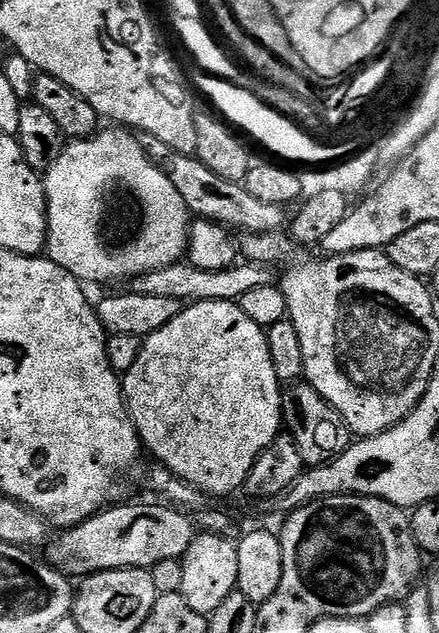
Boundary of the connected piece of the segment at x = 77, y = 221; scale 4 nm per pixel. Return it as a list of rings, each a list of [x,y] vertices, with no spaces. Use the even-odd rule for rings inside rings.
[[[101,130],[91,139],[77,139],[69,142],[58,157],[58,161],[54,161],[54,165],[50,165],[50,169],[43,176],[44,192],[48,202],[46,257],[50,261],[54,261],[54,265],[69,271],[74,278],[80,280],[81,284],[84,285],[108,283],[111,279],[131,281],[137,275],[145,275],[147,271],[162,269],[181,262],[188,249],[190,212],[188,206],[182,201],[182,193],[178,193],[178,189],[174,189],[174,181],[170,181],[170,177],[166,177],[166,173],[162,173],[160,167],[155,167],[152,164],[152,160],[140,148],[139,138],[131,130],[112,130],[116,131]],[[115,183],[118,185],[127,183],[127,187],[136,189],[140,199],[144,201],[144,208],[147,208],[147,228],[144,231],[144,236],[140,238],[140,243],[131,246],[131,254],[126,257],[114,255],[104,250],[97,239],[102,197],[107,187]]]

